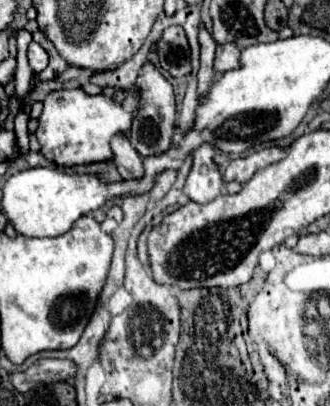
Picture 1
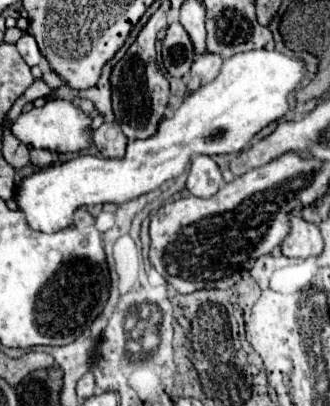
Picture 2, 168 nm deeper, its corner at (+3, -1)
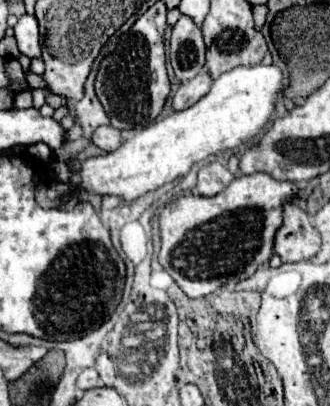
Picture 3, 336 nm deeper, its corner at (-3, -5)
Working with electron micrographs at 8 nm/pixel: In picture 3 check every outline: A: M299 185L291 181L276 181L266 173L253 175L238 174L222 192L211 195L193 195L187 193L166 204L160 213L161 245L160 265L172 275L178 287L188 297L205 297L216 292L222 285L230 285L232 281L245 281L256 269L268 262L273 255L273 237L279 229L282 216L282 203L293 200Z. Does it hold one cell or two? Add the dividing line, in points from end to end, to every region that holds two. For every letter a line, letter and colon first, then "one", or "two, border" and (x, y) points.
A: one

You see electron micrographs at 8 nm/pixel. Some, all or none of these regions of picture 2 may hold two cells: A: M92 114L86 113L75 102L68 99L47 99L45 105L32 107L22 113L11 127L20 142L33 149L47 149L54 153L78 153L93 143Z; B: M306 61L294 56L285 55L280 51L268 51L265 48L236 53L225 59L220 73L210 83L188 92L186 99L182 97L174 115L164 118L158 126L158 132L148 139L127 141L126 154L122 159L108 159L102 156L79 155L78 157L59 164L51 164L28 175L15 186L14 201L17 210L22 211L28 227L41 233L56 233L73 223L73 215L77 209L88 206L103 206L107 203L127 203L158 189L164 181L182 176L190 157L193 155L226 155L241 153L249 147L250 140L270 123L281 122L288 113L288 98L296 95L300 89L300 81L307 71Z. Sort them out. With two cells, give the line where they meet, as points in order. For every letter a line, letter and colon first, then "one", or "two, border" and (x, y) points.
A: one
B: one

